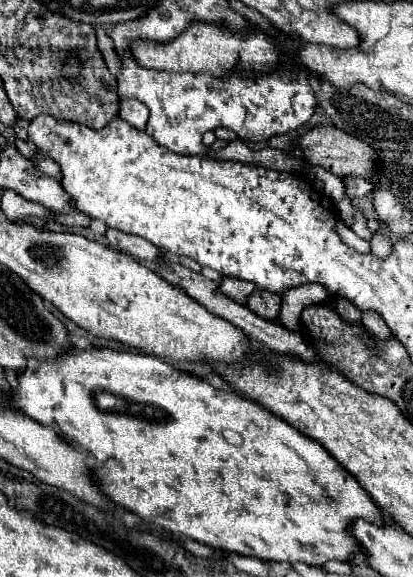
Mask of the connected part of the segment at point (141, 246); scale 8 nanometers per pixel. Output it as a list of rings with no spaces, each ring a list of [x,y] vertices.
[[[107,229],[105,237],[115,251],[123,251],[123,253],[135,257],[135,259],[155,261],[159,257],[159,249],[143,237],[129,235],[129,233],[123,233],[123,231],[117,231],[117,229]]]

